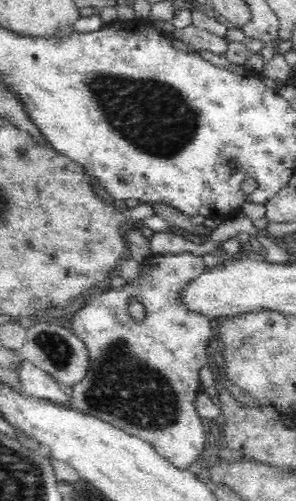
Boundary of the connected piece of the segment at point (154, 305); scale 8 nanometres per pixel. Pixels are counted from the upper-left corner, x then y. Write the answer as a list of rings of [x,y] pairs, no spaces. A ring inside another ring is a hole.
[[[186,251],[176,255],[151,255],[142,262],[140,280],[127,281],[122,289],[104,287],[96,290],[71,319],[71,330],[84,341],[90,352],[90,368],[86,377],[73,385],[70,405],[150,443],[160,456],[181,470],[194,463],[206,445],[206,433],[194,403],[200,392],[200,370],[207,365],[208,340],[212,335],[212,318],[188,310],[181,294],[190,280],[208,270],[203,257]],[[131,298],[146,309],[141,322],[135,322],[128,314]]]

